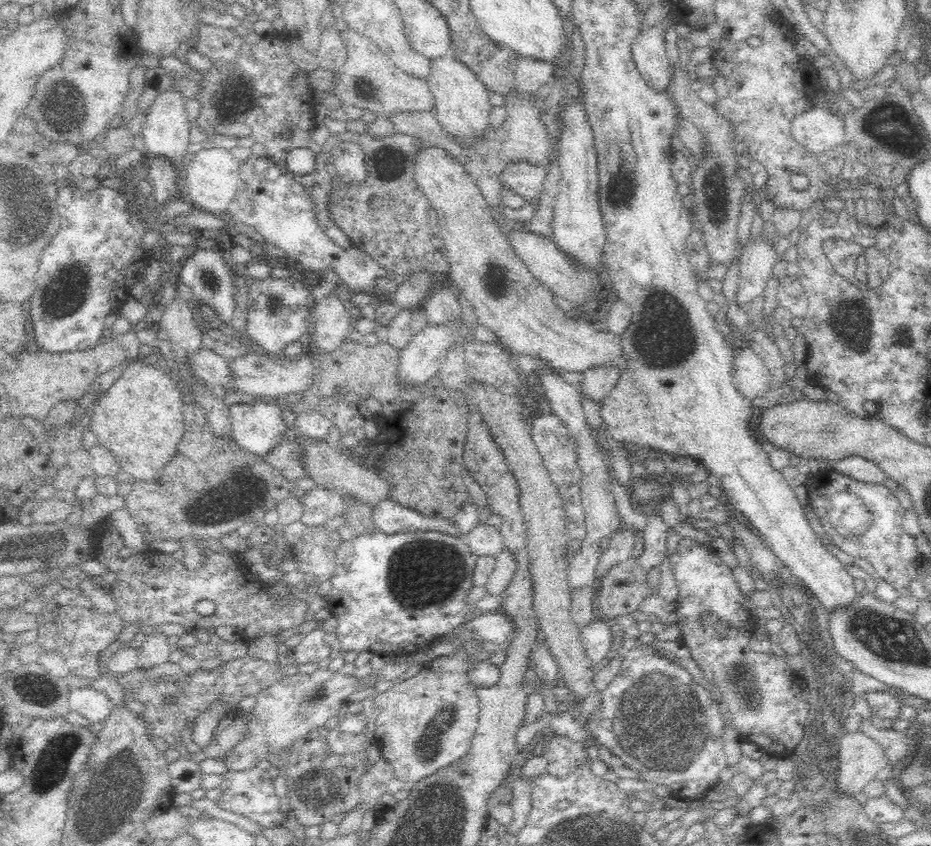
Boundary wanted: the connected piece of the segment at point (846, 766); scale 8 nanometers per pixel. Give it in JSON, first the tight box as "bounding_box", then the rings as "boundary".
{"bounding_box":[837,731,890,796],"boundary":[[[861,731],[847,732],[843,736],[838,761],[837,789],[852,796],[890,765],[880,744]]]}

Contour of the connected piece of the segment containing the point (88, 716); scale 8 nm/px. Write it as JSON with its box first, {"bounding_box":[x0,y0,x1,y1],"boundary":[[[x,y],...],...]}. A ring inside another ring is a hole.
{"bounding_box":[70,691,114,724],"boundary":[[[76,691],[70,700],[70,710],[82,715],[85,724],[102,724],[110,717],[114,704],[100,692]]]}

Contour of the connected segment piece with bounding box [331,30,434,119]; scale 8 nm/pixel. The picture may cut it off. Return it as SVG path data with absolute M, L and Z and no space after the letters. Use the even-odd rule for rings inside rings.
M348 30L342 34L342 38L346 40L348 62L344 64L342 72L336 75L337 87L331 89L339 102L361 108L364 112L373 112L376 118L388 119L392 115L402 113L432 113L434 98L422 78L398 70L366 36L358 36Z

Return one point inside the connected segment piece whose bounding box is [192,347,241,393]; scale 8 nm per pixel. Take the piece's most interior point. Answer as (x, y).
(214, 369)

